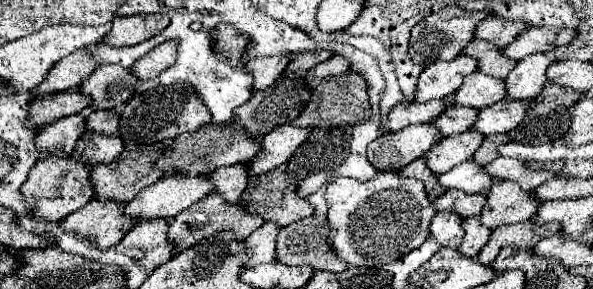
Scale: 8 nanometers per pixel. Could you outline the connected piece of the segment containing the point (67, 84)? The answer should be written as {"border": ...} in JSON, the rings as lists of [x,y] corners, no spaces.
{"border":[[[80,48],[72,54],[68,54],[66,58],[62,58],[52,74],[48,74],[48,78],[44,80],[44,86],[40,86],[40,90],[34,90],[36,96],[40,94],[52,94],[56,90],[74,90],[78,88],[100,64],[92,58],[88,48]]]}

